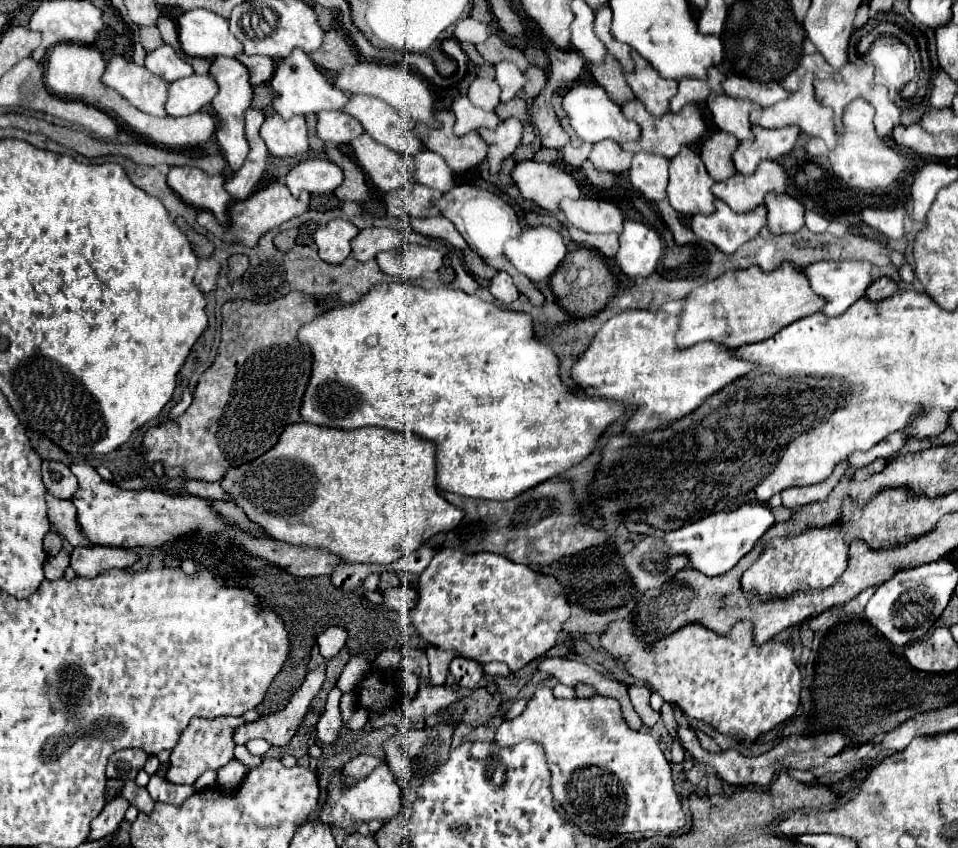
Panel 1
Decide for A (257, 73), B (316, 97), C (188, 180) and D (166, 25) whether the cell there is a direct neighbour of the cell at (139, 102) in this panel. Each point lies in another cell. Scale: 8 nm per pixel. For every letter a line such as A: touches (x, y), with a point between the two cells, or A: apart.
A: apart
B: apart
C: apart
D: apart

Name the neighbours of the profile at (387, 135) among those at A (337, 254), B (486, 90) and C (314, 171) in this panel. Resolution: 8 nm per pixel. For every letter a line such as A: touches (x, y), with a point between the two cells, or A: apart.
A: apart
B: apart
C: apart

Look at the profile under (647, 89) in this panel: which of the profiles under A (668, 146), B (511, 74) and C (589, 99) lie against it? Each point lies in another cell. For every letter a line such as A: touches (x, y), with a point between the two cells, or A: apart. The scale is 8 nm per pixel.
A: touches (648, 110)
B: apart
C: apart

